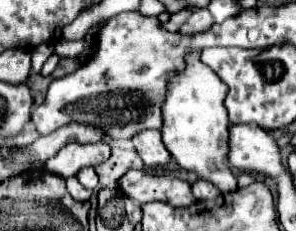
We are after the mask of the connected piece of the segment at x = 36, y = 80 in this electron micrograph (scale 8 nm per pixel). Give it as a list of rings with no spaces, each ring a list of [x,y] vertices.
[[[31,75],[27,79],[27,85],[29,85],[33,99],[35,99],[35,105],[41,105],[45,101],[45,91],[51,81],[53,81],[53,77],[43,77],[43,75]]]

